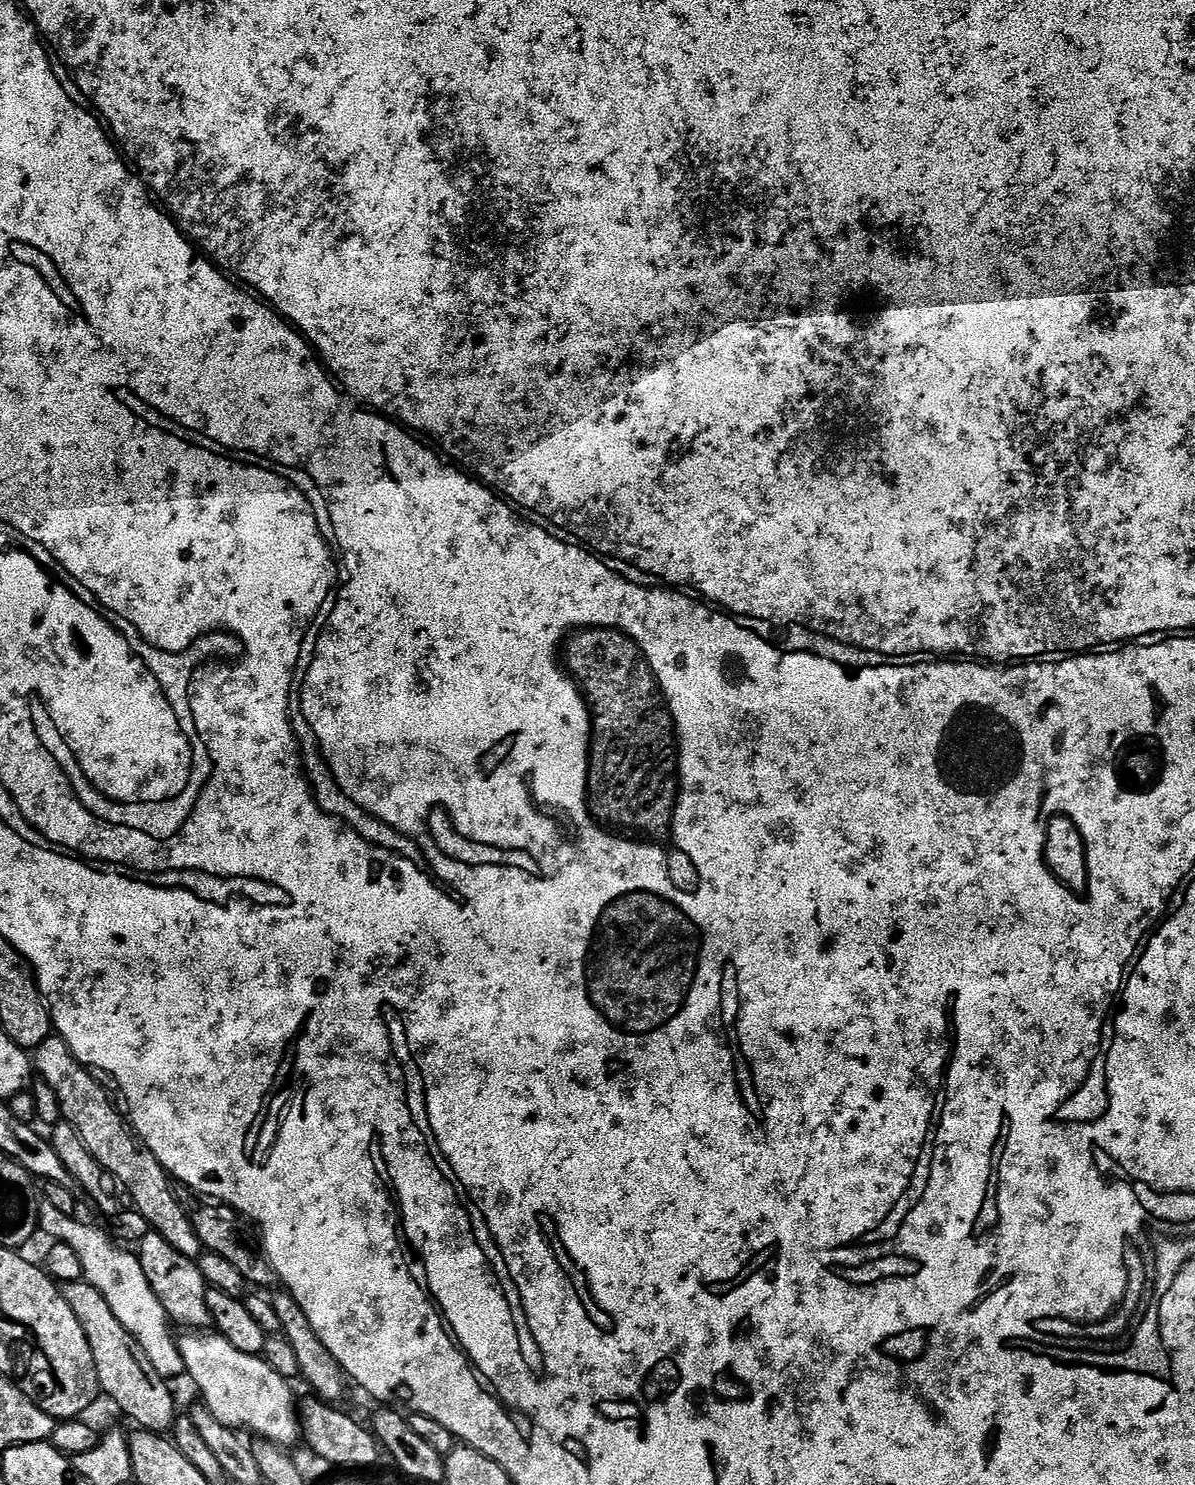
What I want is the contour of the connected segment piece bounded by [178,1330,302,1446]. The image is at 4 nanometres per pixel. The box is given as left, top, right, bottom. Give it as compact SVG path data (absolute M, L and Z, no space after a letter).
M204 1330L189 1331L179 1337L178 1343L187 1379L196 1383L197 1390L204 1395L203 1407L214 1414L222 1426L253 1432L253 1437L281 1446L301 1443L302 1421L297 1401L292 1401L293 1385L269 1366L263 1355L242 1354L242 1350L230 1346L226 1338Z

